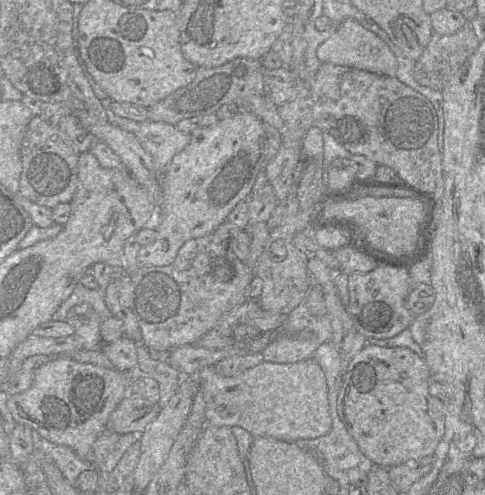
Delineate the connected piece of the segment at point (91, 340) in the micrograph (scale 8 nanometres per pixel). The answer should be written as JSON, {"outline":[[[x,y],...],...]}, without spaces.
{"outline":[[[88,303],[77,304],[68,311],[66,322],[74,328],[78,349],[100,348],[103,344],[100,337],[101,319]]]}

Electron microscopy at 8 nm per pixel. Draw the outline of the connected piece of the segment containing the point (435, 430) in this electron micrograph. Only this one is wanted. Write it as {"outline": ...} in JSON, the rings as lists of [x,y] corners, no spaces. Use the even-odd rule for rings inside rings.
{"outline":[[[367,344],[352,358],[338,393],[337,413],[361,452],[375,465],[390,468],[434,454],[445,434],[446,404],[429,393],[429,378],[425,360],[408,348]]]}

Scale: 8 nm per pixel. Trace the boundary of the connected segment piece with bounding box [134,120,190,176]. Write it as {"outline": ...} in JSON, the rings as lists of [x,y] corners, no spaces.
{"outline":[[[146,120],[134,133],[141,146],[148,152],[163,176],[173,157],[189,143],[189,134],[179,131],[175,125]]]}

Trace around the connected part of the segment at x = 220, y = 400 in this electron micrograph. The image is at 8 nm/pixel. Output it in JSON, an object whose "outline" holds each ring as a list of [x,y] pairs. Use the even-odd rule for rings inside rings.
{"outline":[[[313,358],[293,364],[262,362],[232,377],[218,374],[212,366],[195,377],[201,381],[209,425],[239,426],[253,437],[291,442],[322,437],[331,430],[326,379]]]}

